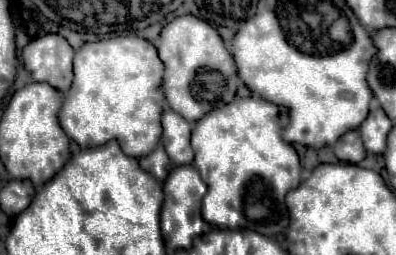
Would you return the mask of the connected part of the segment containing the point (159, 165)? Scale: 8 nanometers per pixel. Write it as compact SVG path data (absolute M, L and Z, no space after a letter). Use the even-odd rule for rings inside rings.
M158 145L150 155L142 157L140 167L144 171L148 171L150 175L154 175L158 181L164 181L168 177L168 173L170 173L170 159L168 159L164 147Z

